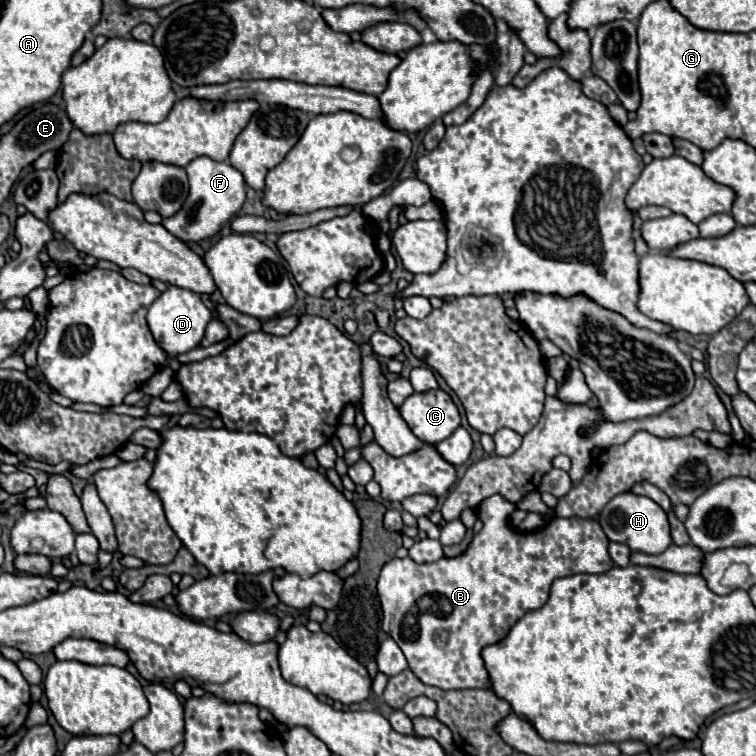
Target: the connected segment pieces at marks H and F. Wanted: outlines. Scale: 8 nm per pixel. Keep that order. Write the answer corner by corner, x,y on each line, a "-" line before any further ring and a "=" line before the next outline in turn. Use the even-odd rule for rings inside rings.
622,492
622,494
614,496
604,506
604,510
600,512
598,522
600,522
602,530
604,530
604,534
612,542
622,542
634,552
658,554
658,552
664,552
672,544
670,524
668,524
666,512
654,500
650,500
646,496
636,496
632,492
=
198,156
184,170
188,174
190,192
182,208
174,216
166,218
162,226
182,242
202,242
206,238
216,236
222,230
222,226
236,216
236,212
242,208
246,200
246,184
242,174
230,162
216,162
208,156

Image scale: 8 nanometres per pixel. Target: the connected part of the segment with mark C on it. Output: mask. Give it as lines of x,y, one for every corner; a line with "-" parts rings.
440,388
422,394
414,392
400,406
400,414
408,422
414,436
426,444
446,440
462,422
450,394

